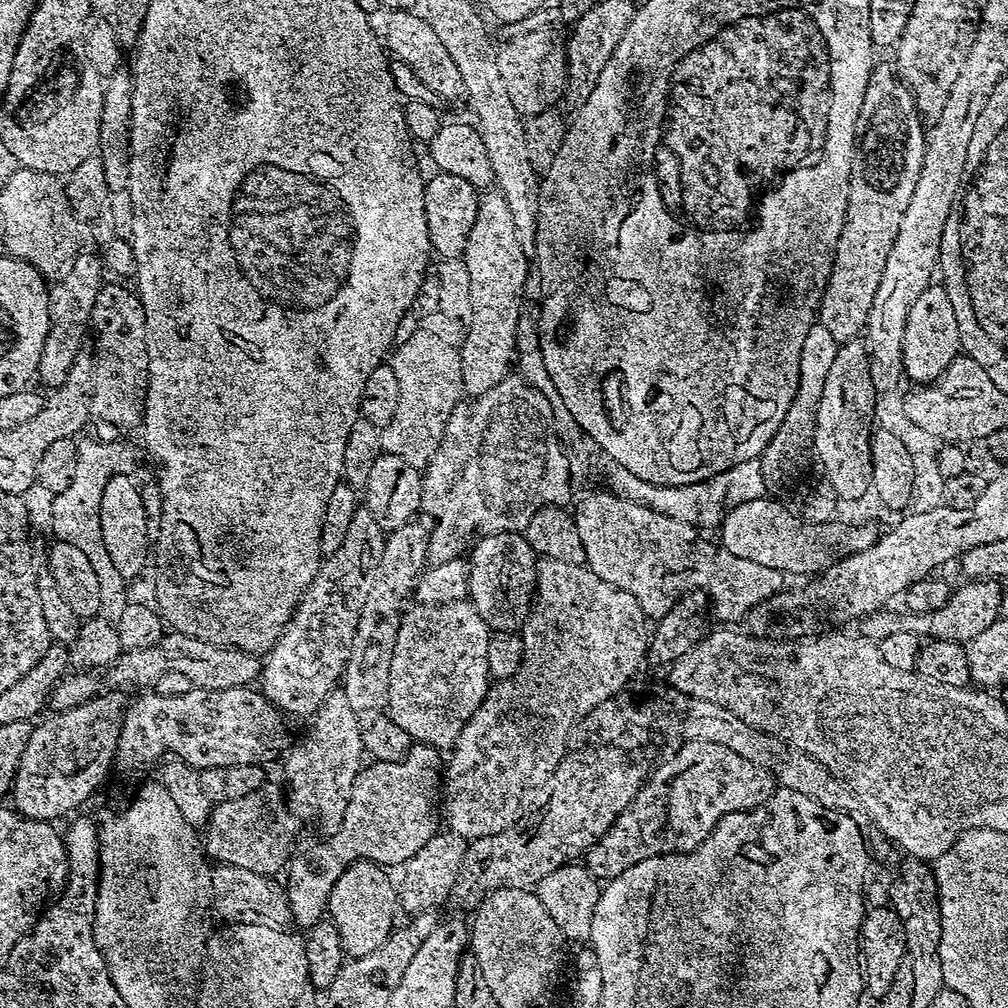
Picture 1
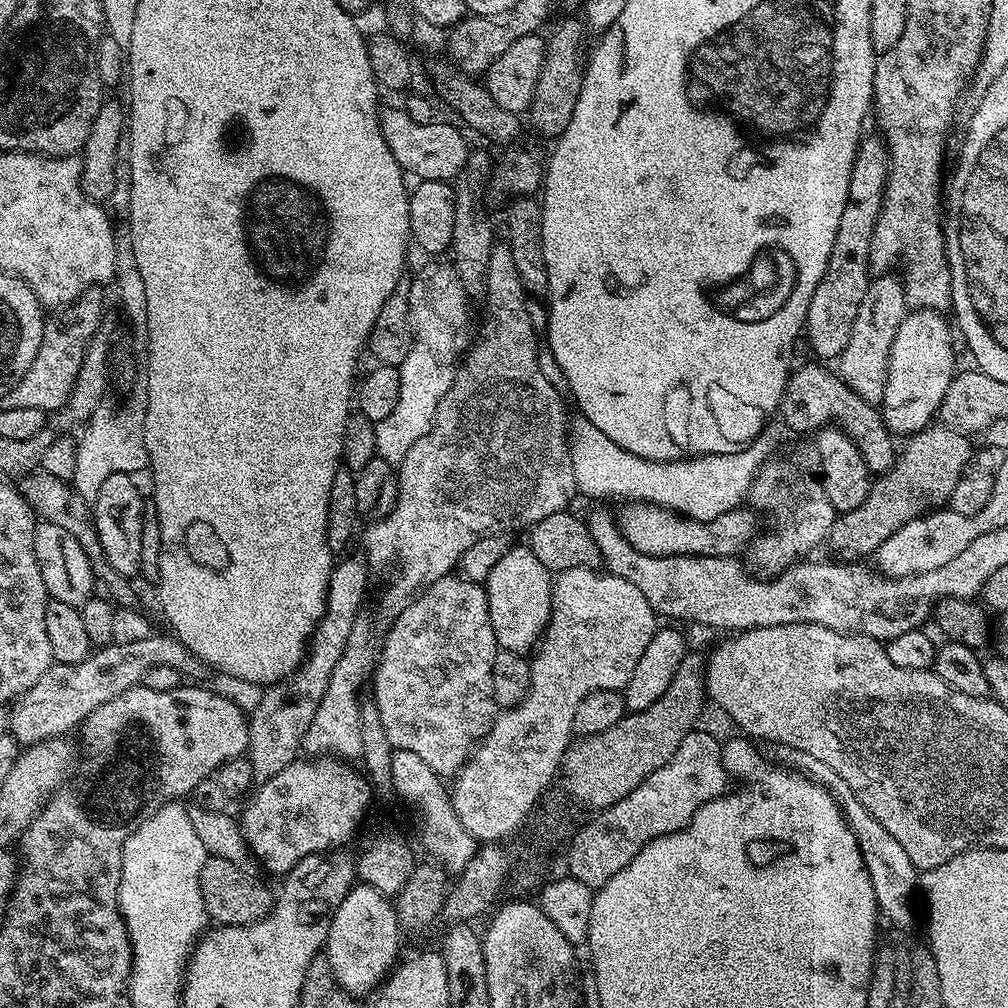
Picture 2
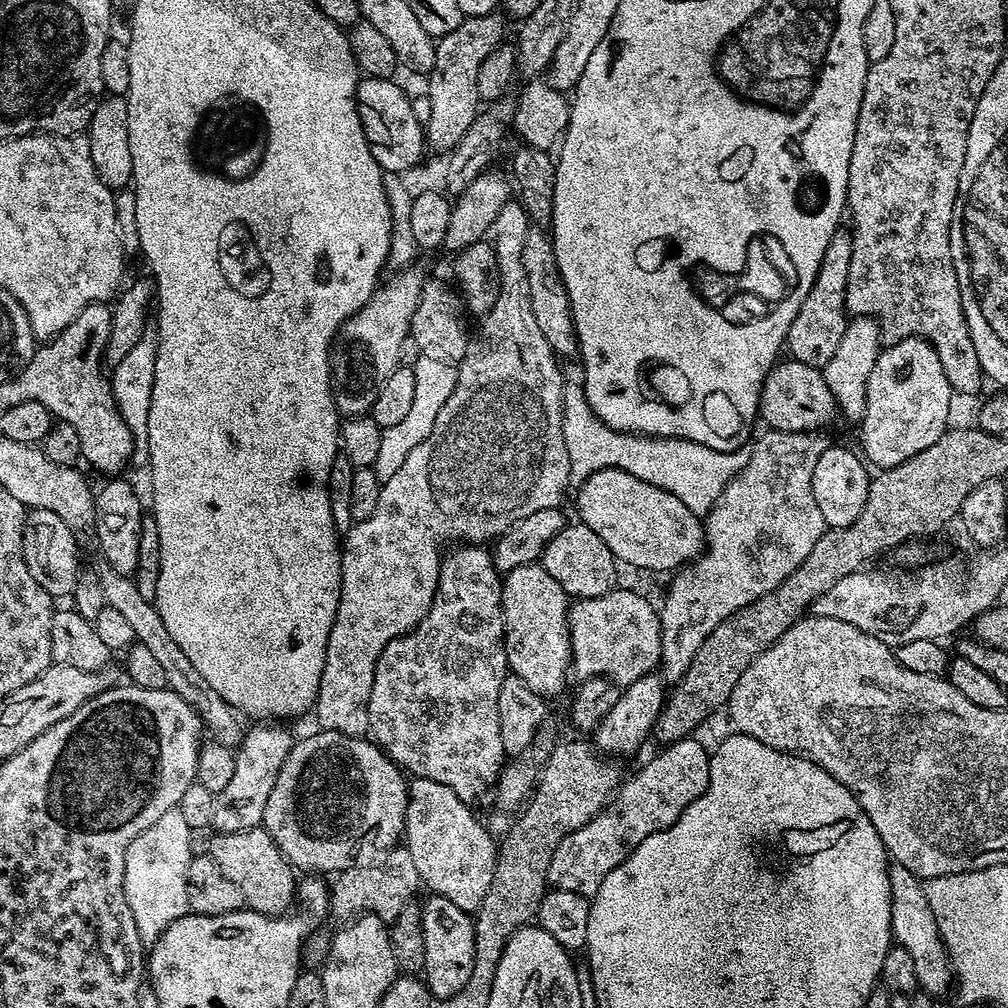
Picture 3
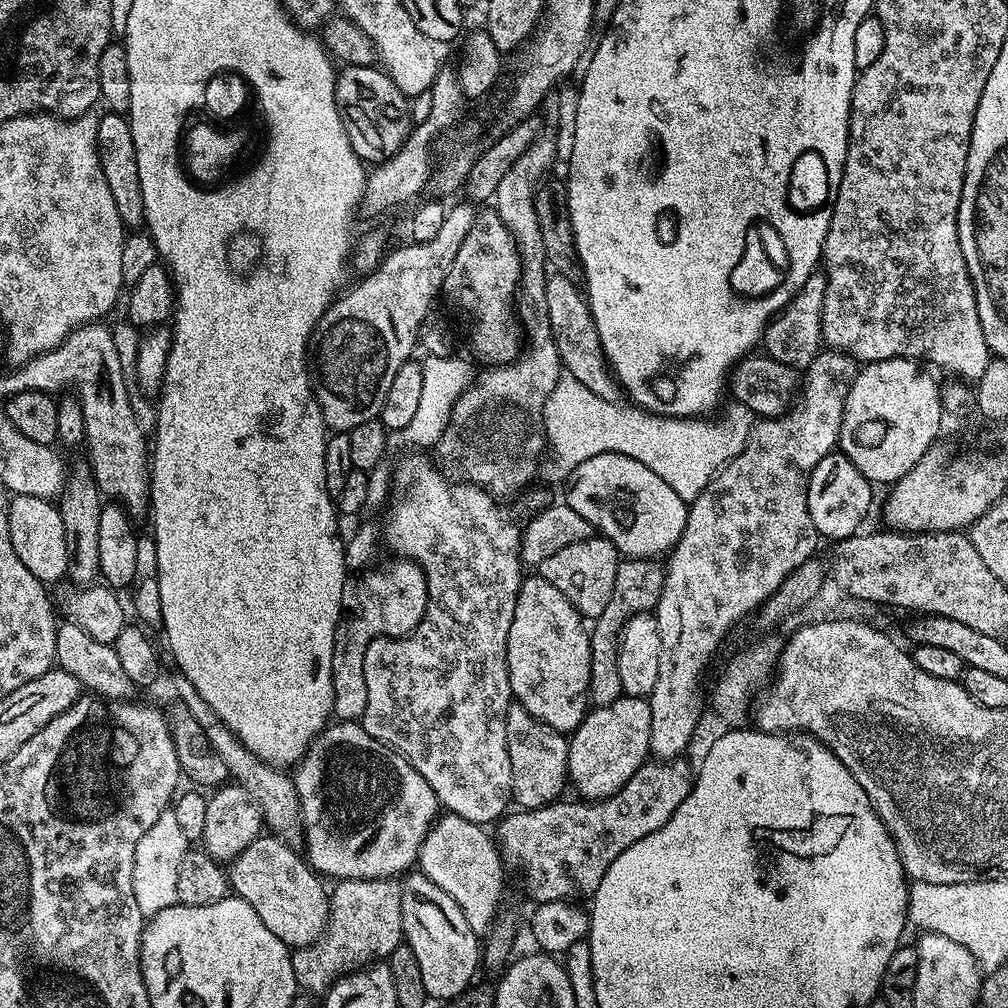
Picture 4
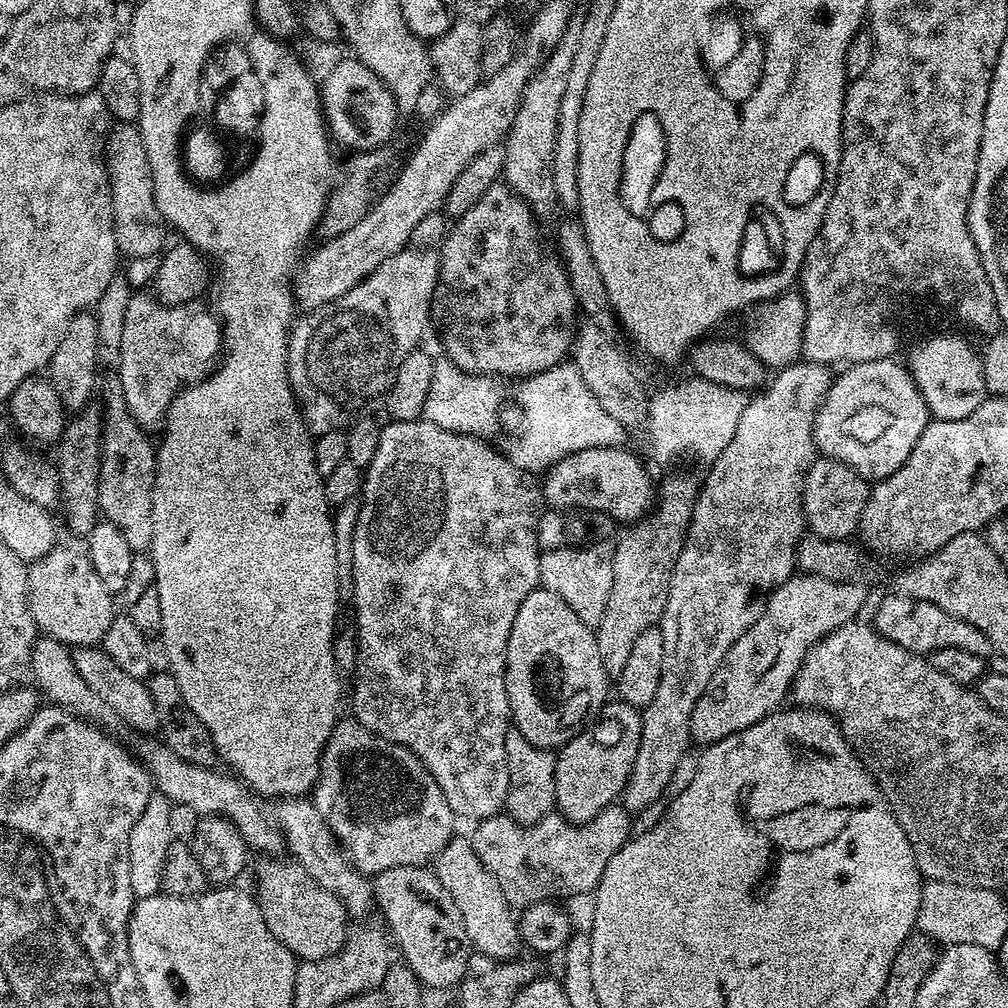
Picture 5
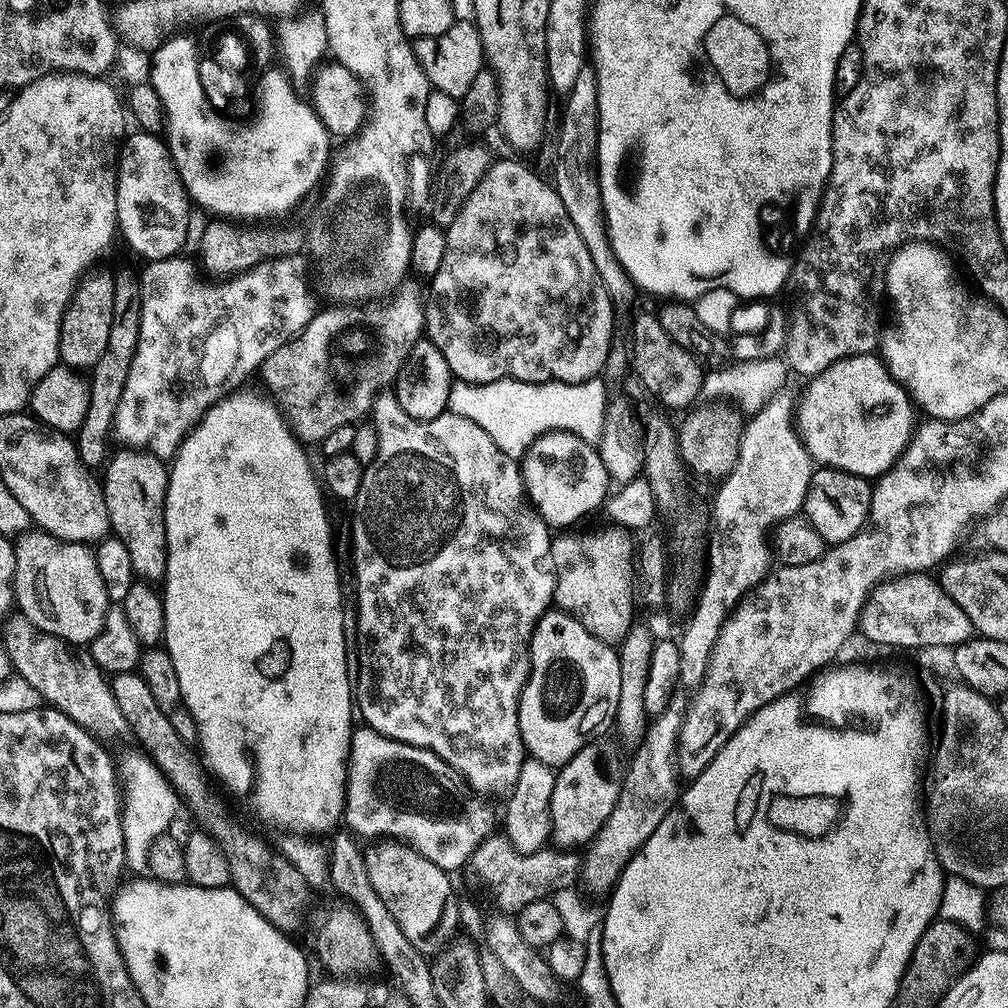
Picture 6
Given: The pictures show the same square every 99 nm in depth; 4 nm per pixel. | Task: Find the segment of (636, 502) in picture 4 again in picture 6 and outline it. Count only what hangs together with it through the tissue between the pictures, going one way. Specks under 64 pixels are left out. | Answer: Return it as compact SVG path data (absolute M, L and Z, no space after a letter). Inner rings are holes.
M548 432L547 435L540 436L524 453L520 472L524 475L524 490L528 493L528 499L549 526L553 529L560 528L556 530L567 529L564 528L567 524L582 519L587 512L594 511L596 507L599 509L610 495L610 477L599 451L589 441L580 439L572 432Z

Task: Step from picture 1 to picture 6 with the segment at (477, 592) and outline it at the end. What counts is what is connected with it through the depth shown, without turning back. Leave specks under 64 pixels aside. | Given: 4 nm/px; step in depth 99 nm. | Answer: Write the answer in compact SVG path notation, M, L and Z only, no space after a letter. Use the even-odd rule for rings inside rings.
M548 610L537 621L528 645L528 678L520 691L518 726L524 751L531 759L553 766L562 766L593 739L595 732L604 732L616 719L618 698L622 690L622 674L617 649L604 644L573 616L559 610Z

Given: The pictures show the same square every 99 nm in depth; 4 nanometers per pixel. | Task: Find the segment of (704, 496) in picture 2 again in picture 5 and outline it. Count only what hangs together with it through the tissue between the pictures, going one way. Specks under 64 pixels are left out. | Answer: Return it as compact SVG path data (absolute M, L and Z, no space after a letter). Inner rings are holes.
M571 363L529 376L516 392L516 404L524 415L524 444L520 440L506 448L508 459L524 472L547 473L553 464L575 452L591 448L614 448L625 443L626 429L602 406L590 392L582 374ZM691 378L677 388L664 388L660 397L653 399L650 404L650 429L652 428L652 452L660 460L676 460L687 452L692 452L696 460L714 462L730 446L730 438L738 430L738 418L742 418L742 410L746 410L749 397L743 392L718 386L709 380Z

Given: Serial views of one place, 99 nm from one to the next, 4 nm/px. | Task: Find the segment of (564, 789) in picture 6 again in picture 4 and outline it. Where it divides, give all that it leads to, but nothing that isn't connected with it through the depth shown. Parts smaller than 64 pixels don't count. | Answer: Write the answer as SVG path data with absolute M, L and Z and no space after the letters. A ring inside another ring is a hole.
M642 696L618 697L610 706L592 708L568 740L567 779L585 801L612 796L649 759L650 706Z

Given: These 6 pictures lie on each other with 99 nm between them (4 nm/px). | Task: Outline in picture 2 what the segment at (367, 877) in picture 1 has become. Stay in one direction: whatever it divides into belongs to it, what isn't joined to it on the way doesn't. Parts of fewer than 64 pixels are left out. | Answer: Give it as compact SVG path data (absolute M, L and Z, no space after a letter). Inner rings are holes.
M363 882L357 883L332 913L332 925L328 931L326 955L337 985L356 998L363 997L363 992L370 991L372 987L375 989L397 959L395 956L400 948L400 936L402 929L396 921L393 901L378 889Z

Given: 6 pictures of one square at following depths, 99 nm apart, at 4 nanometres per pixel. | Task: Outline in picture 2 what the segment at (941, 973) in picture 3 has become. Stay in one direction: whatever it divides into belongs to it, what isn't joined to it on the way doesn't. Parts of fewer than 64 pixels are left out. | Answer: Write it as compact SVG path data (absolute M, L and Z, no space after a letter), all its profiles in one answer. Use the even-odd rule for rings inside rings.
M783 746L777 747L775 752L774 760L777 765L807 776L832 797L837 807L843 812L849 828L856 835L860 856L864 859L864 865L870 874L870 882L874 886L874 898L879 915L883 919L885 916L896 928L910 927L912 924L912 891L917 891L918 888L918 869L914 866L914 862L910 862L910 856L906 854L906 850L902 850L902 846L894 842L894 838L887 833L886 828L864 809L862 802L858 802L858 798L850 790L850 786L846 786L846 782L842 782L842 778L838 778L838 774L834 774L834 770L826 766L826 762L818 762L818 758L813 758L802 750Z

